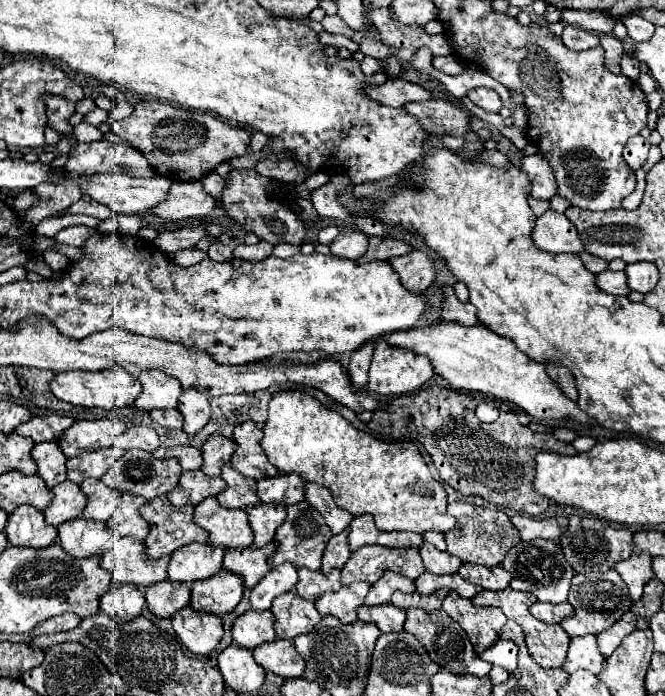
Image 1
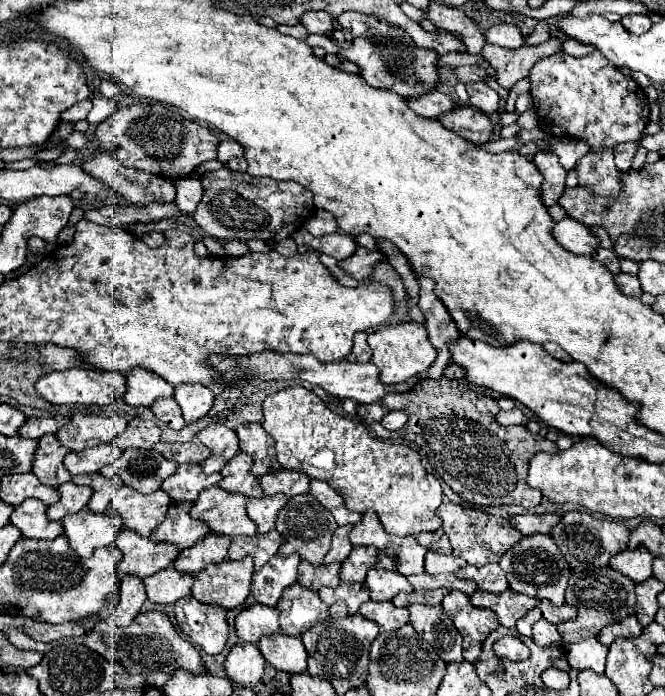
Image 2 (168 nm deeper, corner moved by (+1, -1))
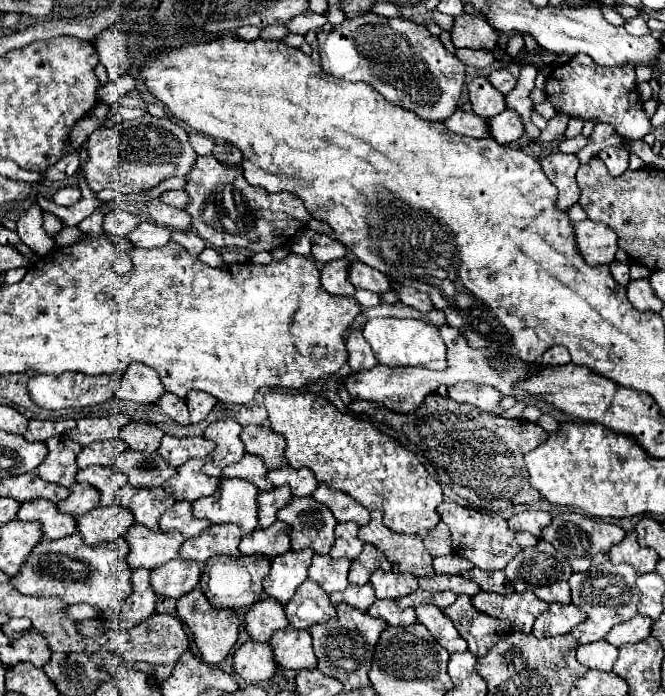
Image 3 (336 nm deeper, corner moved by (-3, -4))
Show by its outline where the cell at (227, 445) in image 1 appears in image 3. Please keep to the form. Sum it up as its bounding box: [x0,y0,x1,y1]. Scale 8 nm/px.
[204,421,244,477]

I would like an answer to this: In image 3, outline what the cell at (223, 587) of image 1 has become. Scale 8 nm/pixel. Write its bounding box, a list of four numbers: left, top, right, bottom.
[204,555,270,609]

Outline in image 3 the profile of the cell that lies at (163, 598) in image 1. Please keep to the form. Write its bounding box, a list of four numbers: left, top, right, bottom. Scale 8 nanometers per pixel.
[150,559,200,599]

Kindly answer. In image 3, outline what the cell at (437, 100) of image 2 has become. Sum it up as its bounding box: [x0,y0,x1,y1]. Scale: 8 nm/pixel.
[444,107,488,137]

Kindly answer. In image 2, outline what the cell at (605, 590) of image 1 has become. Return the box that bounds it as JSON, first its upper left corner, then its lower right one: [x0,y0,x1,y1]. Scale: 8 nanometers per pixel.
[558,566,636,644]

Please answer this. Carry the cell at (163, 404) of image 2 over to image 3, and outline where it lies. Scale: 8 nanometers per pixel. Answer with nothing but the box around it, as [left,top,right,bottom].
[158,391,190,425]

